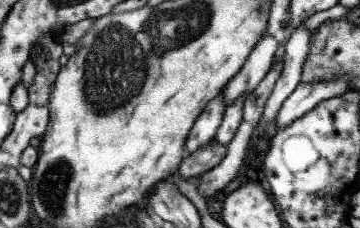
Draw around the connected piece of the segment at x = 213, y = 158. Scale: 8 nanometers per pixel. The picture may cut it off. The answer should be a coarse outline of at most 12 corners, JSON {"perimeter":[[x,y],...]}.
{"perimeter":[[212,138],[184,156],[177,169],[190,182],[225,155],[225,146]]}

